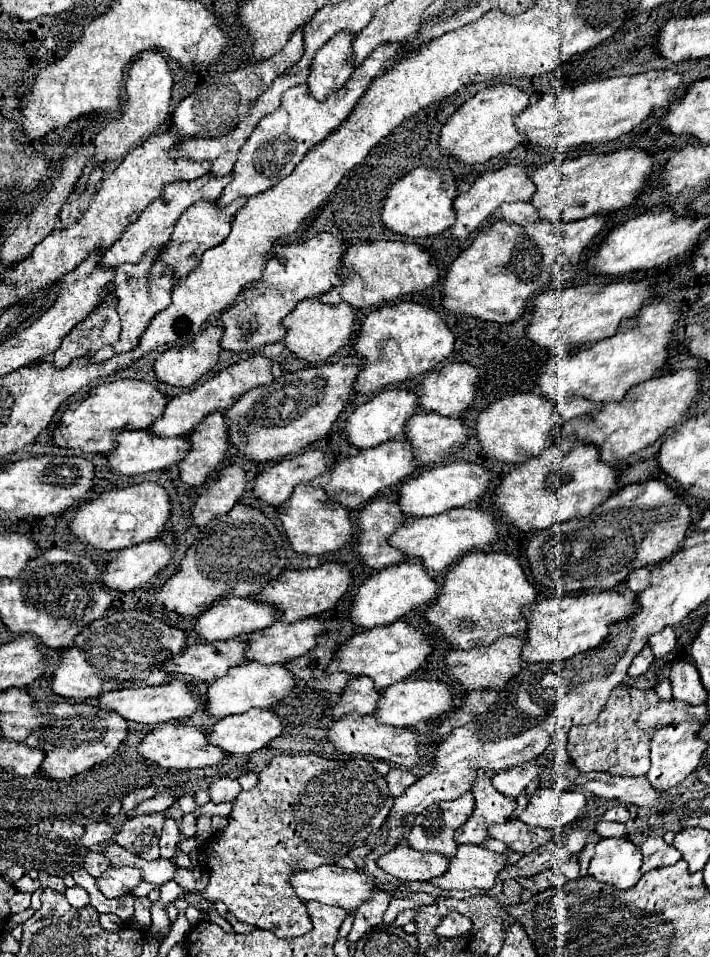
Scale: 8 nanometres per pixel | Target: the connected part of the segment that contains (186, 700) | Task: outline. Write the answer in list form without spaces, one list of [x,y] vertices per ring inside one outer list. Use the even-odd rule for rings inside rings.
[[[173,679],[169,683],[155,685],[155,687],[137,687],[137,689],[127,687],[127,689],[103,693],[103,697],[99,697],[99,707],[107,711],[117,711],[127,721],[157,725],[157,723],[167,723],[171,719],[181,721],[193,717],[203,707],[203,703],[197,699],[193,691],[189,691],[189,683],[185,679]]]

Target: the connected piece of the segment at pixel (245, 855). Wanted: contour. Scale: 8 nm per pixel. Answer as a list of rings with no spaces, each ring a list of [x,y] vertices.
[[[309,753],[309,755],[275,755],[275,757],[271,759],[271,763],[259,773],[257,785],[255,785],[253,789],[249,789],[249,791],[241,791],[239,797],[235,799],[235,807],[233,807],[233,811],[231,811],[231,815],[229,815],[229,825],[227,825],[223,831],[217,831],[209,841],[203,843],[201,855],[203,855],[205,859],[203,859],[203,863],[201,863],[201,865],[203,865],[201,869],[209,875],[207,887],[205,887],[203,891],[185,891],[177,881],[167,881],[167,883],[163,883],[163,887],[159,887],[161,897],[159,897],[157,903],[153,903],[151,906],[152,923],[149,928],[151,936],[157,939],[157,941],[160,941],[164,931],[171,928],[170,919],[163,907],[165,907],[167,903],[177,901],[177,899],[185,899],[189,905],[197,907],[197,909],[203,911],[203,913],[213,911],[213,909],[215,909],[215,903],[221,901],[221,903],[227,905],[229,913],[231,913],[237,921],[251,923],[251,925],[255,925],[255,927],[259,927],[259,929],[269,929],[269,931],[273,931],[277,937],[297,937],[297,935],[309,933],[309,931],[313,929],[313,923],[311,923],[311,917],[309,917],[309,913],[307,913],[307,905],[295,895],[295,889],[293,889],[291,883],[289,883],[291,875],[297,873],[297,871],[317,869],[317,867],[327,865],[327,863],[337,863],[343,855],[347,855],[347,853],[351,851],[351,847],[353,847],[357,841],[363,841],[363,839],[367,839],[369,835],[373,835],[373,833],[379,831],[379,827],[383,825],[383,821],[389,817],[391,807],[393,807],[393,799],[391,799],[391,793],[389,793],[389,789],[387,789],[387,783],[385,783],[383,777],[373,769],[371,761],[365,759],[365,757],[349,757],[349,755],[345,755],[343,759],[325,759],[325,757],[311,755],[311,753]]]

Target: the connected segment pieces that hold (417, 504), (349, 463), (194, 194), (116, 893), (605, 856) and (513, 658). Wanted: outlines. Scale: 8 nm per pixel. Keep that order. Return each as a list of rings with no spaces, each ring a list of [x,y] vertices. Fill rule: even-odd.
[[[455,461],[443,467],[425,469],[419,477],[409,479],[399,491],[399,505],[407,513],[407,517],[425,517],[425,515],[439,515],[443,511],[475,503],[483,497],[493,479],[491,471],[479,463],[469,461]]]
[[[407,439],[403,441],[387,441],[381,443],[379,447],[369,447],[369,449],[361,449],[359,455],[349,457],[339,461],[331,473],[329,473],[329,481],[323,485],[327,495],[333,501],[339,501],[341,505],[347,505],[349,509],[357,511],[361,509],[369,499],[373,499],[381,489],[393,487],[403,483],[407,477],[411,477],[417,469],[417,459],[413,453],[413,447]]]
[[[207,175],[195,179],[195,181],[179,181],[179,185],[167,185],[167,189],[163,191],[163,197],[159,197],[159,201],[155,201],[155,205],[151,205],[151,209],[147,209],[147,213],[143,213],[143,217],[139,217],[135,221],[135,225],[131,225],[131,229],[127,229],[127,233],[123,233],[123,237],[103,253],[99,267],[105,269],[117,269],[123,263],[139,263],[141,257],[149,251],[149,249],[157,249],[167,245],[175,223],[179,221],[181,213],[195,205],[197,201],[215,201],[221,191],[225,189],[227,181],[231,181],[231,175],[221,177],[219,181],[207,181]]]
[[[119,867],[119,869],[107,869],[101,877],[97,877],[97,887],[101,893],[109,899],[121,897],[129,891],[133,891],[141,883],[141,871],[135,867]]]
[[[601,839],[589,863],[589,875],[615,889],[629,889],[641,879],[639,847],[625,839]]]
[[[499,637],[489,647],[473,647],[473,649],[453,649],[447,655],[447,669],[449,675],[459,679],[459,683],[467,691],[475,689],[503,689],[511,677],[515,677],[527,663],[521,657],[521,649],[525,645],[525,637]]]

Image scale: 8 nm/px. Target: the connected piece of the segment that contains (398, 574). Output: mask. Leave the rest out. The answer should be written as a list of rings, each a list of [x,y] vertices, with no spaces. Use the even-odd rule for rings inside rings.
[[[409,557],[405,563],[385,567],[383,571],[365,579],[353,599],[349,617],[359,627],[365,627],[365,629],[375,627],[375,625],[391,625],[393,621],[401,619],[403,615],[407,615],[419,607],[431,605],[437,597],[439,597],[439,583],[423,567],[423,561],[419,561],[417,557]]]

